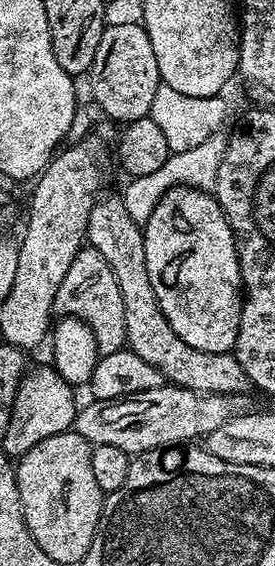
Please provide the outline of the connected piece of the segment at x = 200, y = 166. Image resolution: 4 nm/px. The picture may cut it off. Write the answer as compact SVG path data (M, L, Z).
M219 132L210 136L196 148L169 153L166 164L162 164L162 168L157 168L155 172L149 172L146 176L131 179L127 183L129 186L122 190L126 212L130 212L134 221L143 224L150 220L150 212L154 212L158 200L162 200L162 196L176 186L192 186L195 190L215 191L218 180L218 164L222 164L222 156L227 147L227 137Z

